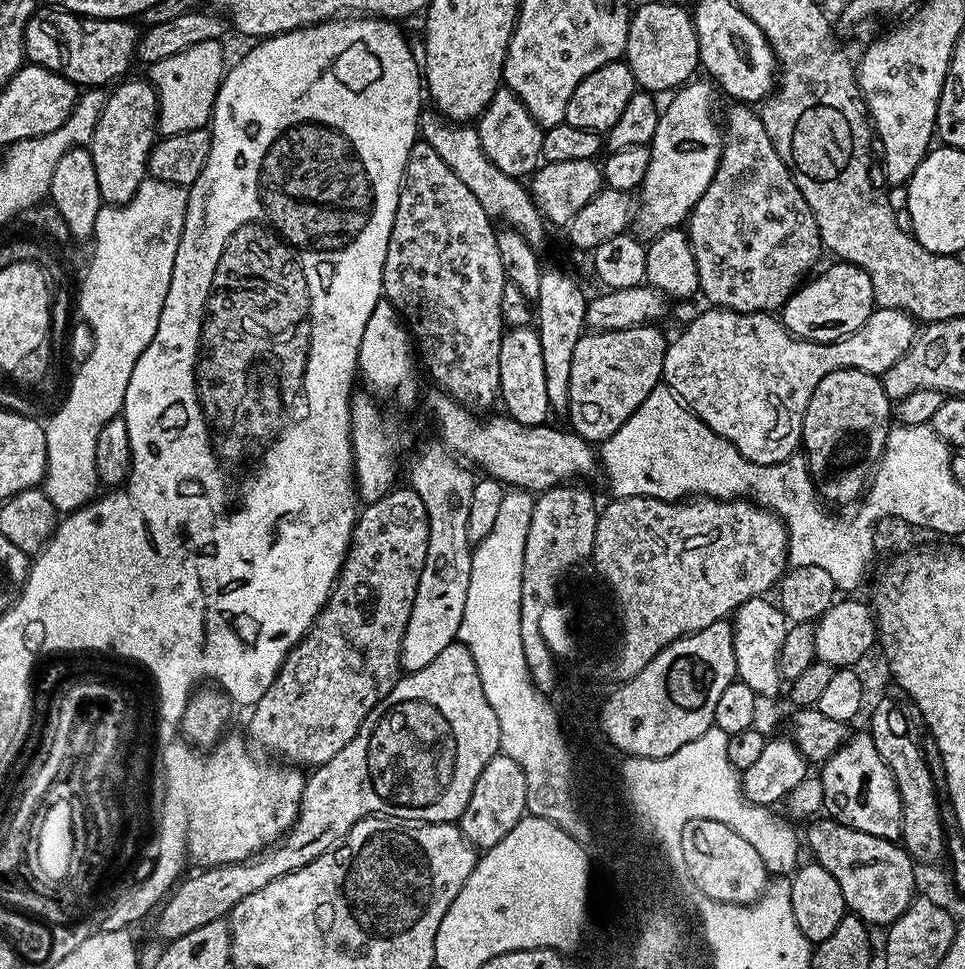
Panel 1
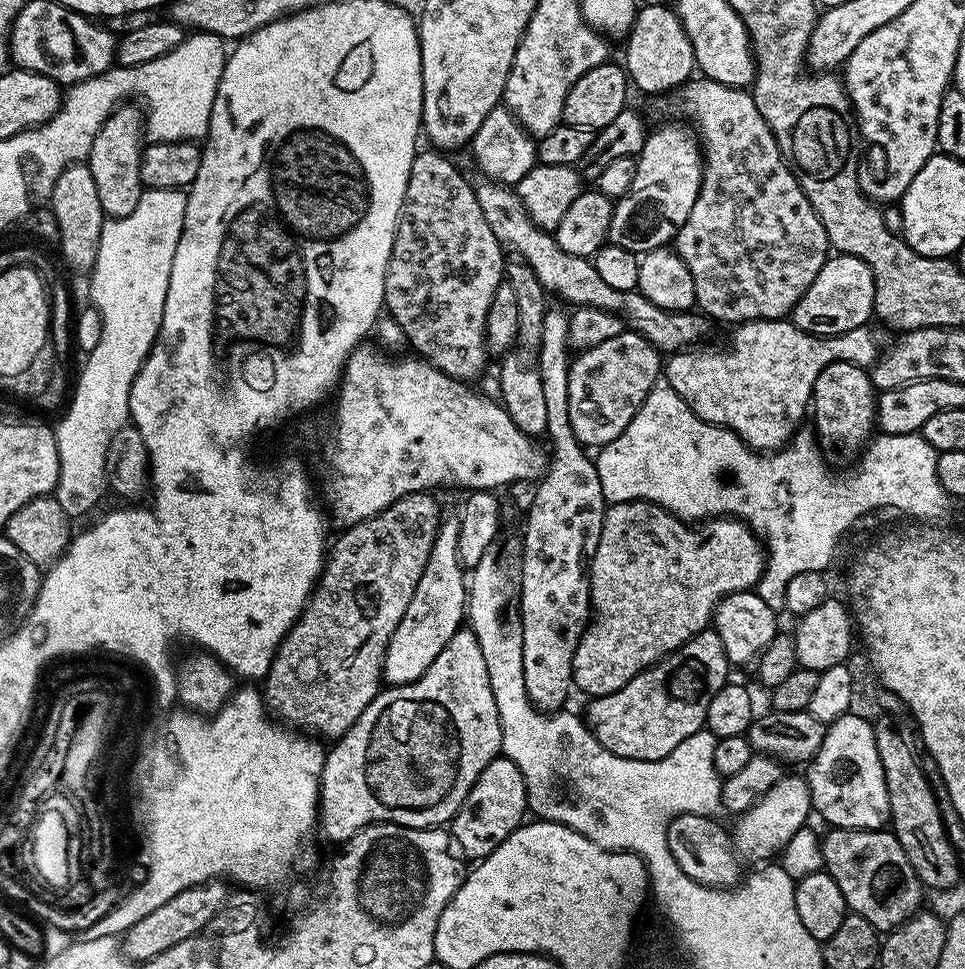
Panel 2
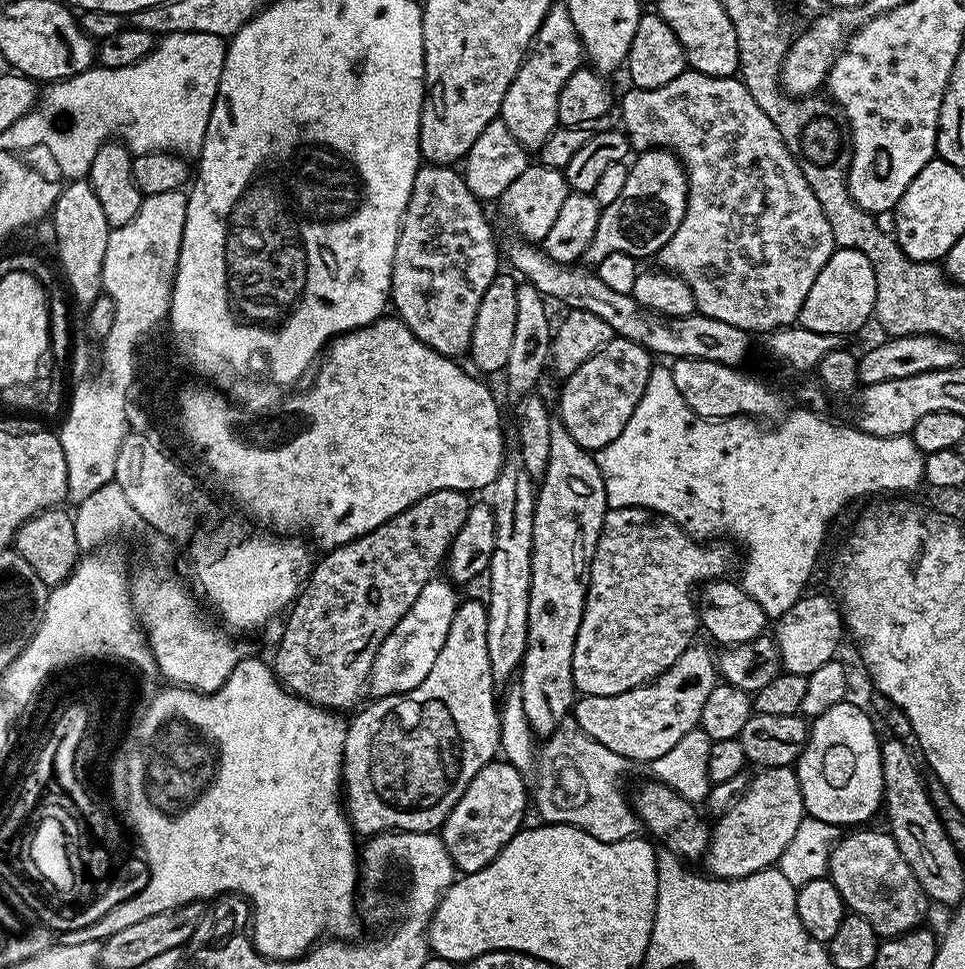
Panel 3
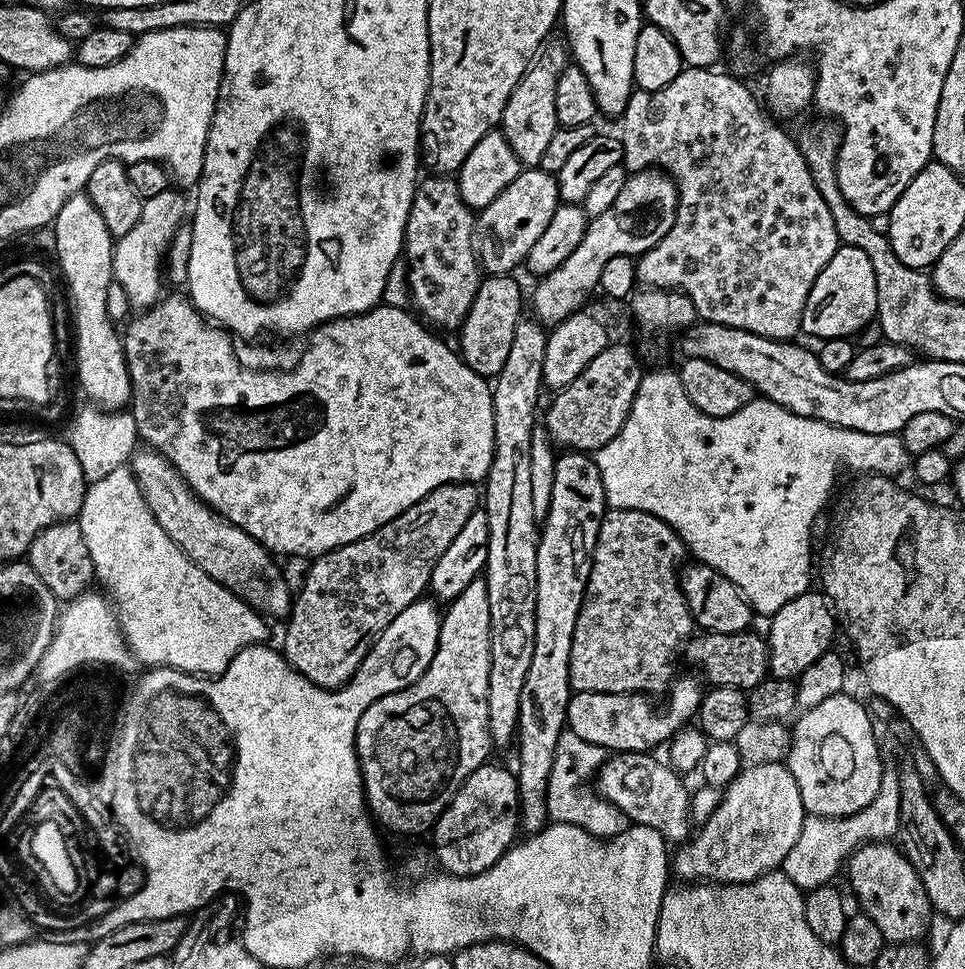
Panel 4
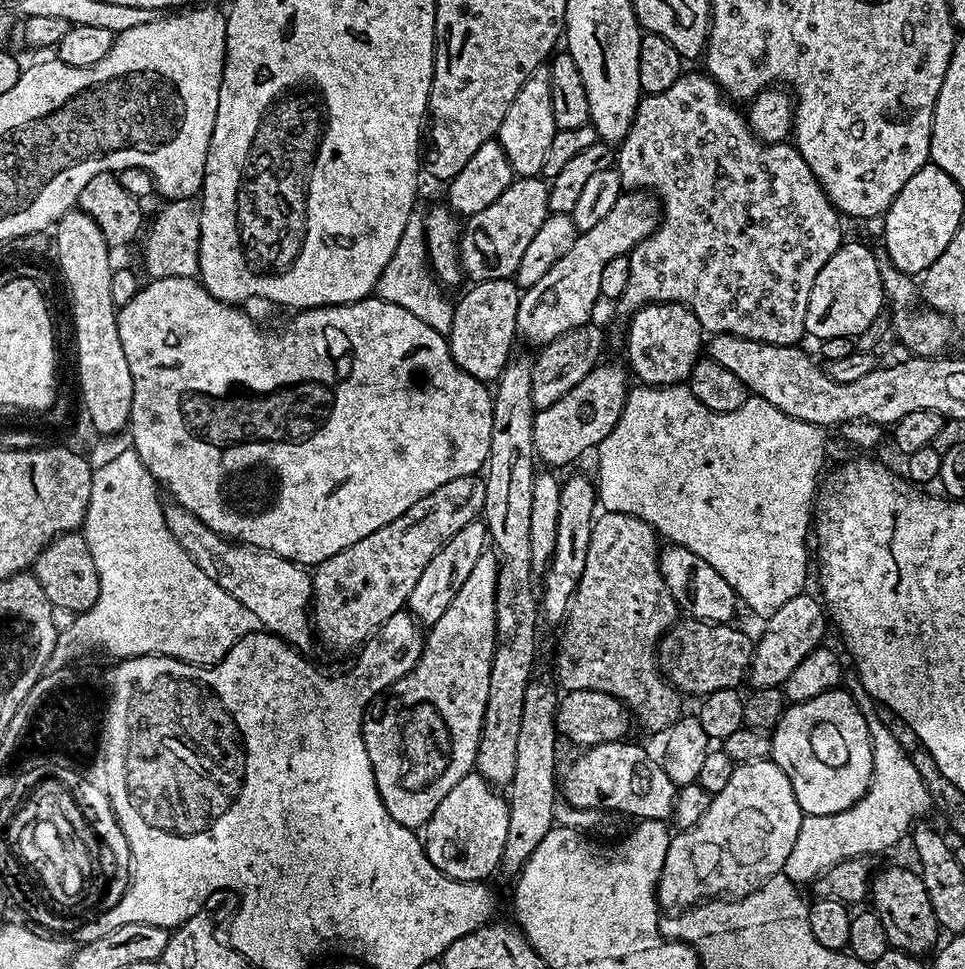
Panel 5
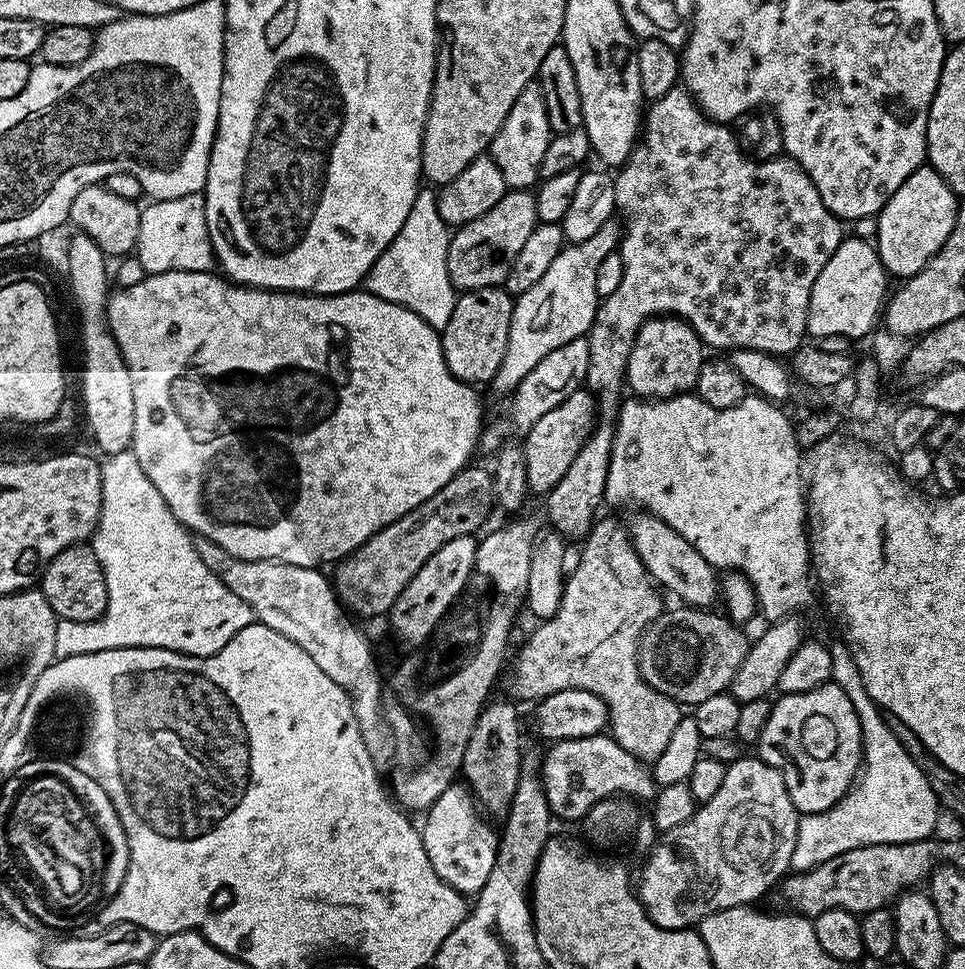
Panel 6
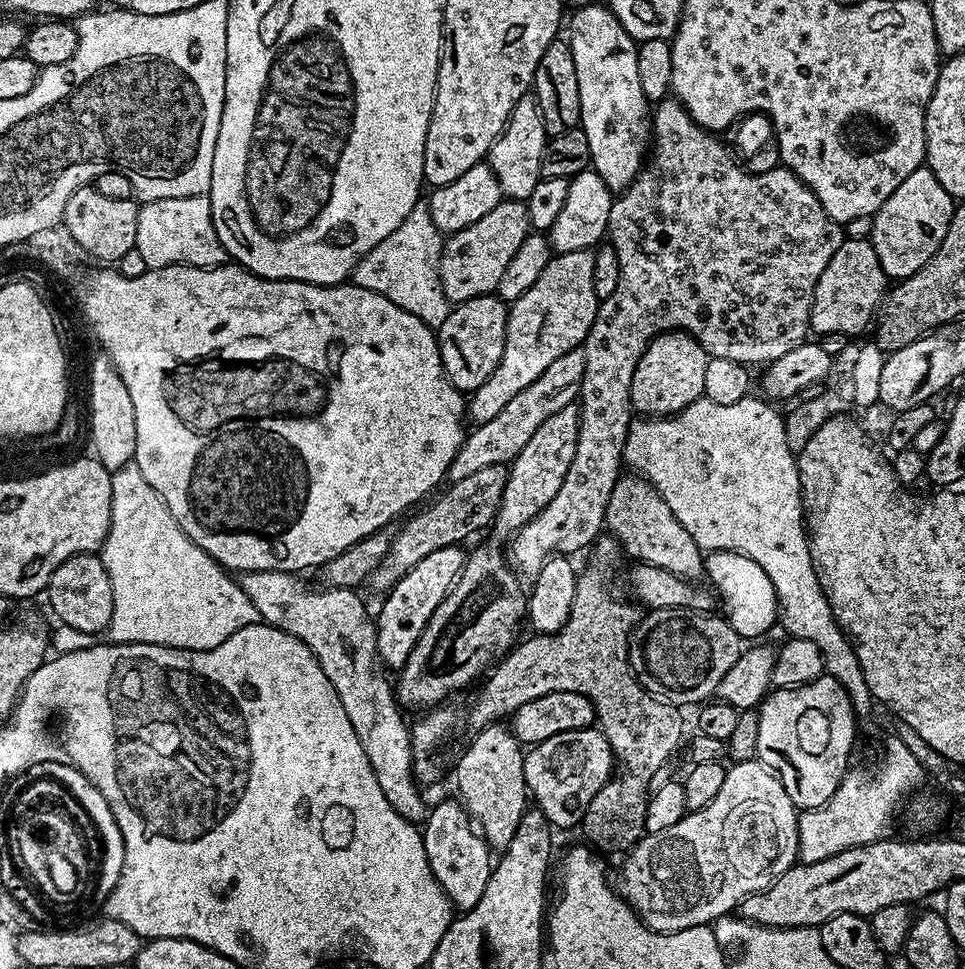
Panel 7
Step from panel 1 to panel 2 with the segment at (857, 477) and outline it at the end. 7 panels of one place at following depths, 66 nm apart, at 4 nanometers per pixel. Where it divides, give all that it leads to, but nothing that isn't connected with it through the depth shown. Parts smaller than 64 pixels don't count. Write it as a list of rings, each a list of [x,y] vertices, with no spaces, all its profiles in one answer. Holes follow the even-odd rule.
[[[841,360],[830,362],[830,366],[818,374],[810,401],[810,420],[812,416],[816,423],[814,432],[819,443],[836,456],[859,457],[877,431],[877,403],[878,393],[872,387],[872,377],[861,365]]]

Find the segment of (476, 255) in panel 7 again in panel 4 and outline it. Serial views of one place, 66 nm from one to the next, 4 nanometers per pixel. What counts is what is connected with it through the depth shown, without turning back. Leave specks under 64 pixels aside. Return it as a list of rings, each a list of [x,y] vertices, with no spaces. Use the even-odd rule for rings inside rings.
[[[539,166],[525,167],[518,178],[498,194],[498,198],[490,202],[490,206],[479,209],[476,216],[476,259],[488,276],[515,273],[515,268],[527,261],[530,246],[538,242],[550,218],[554,218],[554,210],[561,204],[556,179],[553,173],[544,172]]]

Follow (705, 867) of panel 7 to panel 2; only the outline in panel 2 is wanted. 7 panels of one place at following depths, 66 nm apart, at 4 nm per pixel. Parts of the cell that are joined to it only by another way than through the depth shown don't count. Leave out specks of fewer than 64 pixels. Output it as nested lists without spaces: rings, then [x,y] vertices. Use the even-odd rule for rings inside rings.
[[[781,775],[780,781],[770,790],[766,790],[764,797],[753,808],[739,813],[737,820],[740,821],[737,822],[736,829],[733,827],[730,832],[732,843],[741,857],[749,856],[752,860],[760,860],[756,862],[767,861],[775,857],[772,856],[775,852],[777,855],[787,846],[798,829],[809,823],[808,815],[811,817],[813,812],[807,779],[803,775]]]

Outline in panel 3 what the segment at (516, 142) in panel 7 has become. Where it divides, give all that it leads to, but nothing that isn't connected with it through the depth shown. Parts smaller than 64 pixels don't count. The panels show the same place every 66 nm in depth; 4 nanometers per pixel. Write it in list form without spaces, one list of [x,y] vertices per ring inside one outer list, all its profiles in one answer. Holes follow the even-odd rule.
[[[553,3],[500,107],[498,119],[506,122],[510,134],[518,138],[523,148],[539,150],[542,142],[546,142],[548,135],[558,126],[558,94],[562,94],[566,78],[581,68],[585,60],[584,44],[574,30],[567,3]]]

